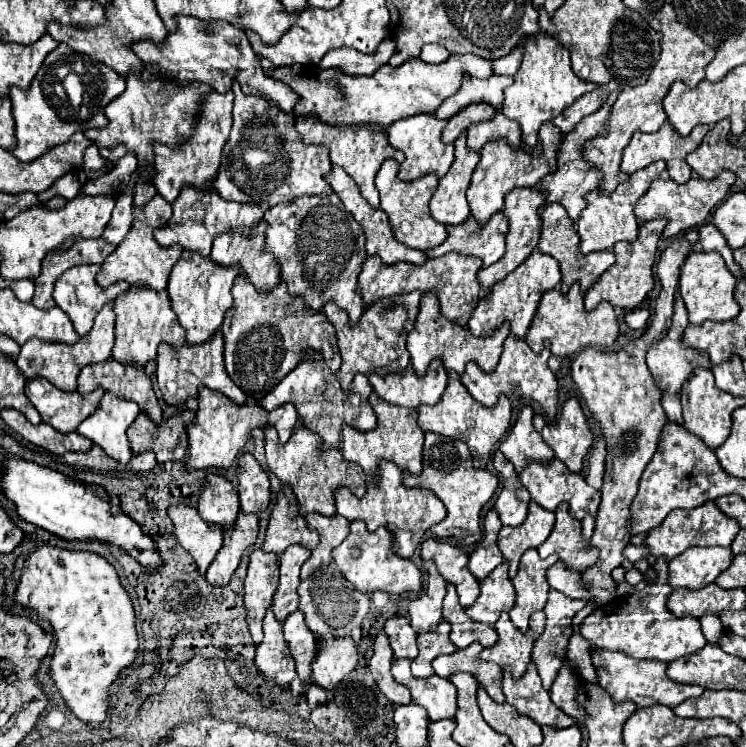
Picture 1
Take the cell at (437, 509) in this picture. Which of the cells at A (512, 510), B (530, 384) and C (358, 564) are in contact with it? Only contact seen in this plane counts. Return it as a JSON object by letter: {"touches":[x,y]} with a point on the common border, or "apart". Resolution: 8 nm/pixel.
{"A":"apart","B":"apart","C":{"touches":[388,529]}}

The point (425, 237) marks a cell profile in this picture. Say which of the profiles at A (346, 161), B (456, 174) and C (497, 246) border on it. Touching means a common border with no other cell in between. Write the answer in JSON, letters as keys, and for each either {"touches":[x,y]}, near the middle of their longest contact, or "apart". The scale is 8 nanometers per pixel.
{"A":{"touches":[376,174]},"B":{"touches":[429,207]},"C":{"touches":[440,243]}}

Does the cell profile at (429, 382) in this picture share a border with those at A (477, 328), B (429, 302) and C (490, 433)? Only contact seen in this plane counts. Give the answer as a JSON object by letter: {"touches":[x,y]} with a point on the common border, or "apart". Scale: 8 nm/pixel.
{"A":"apart","B":{"touches":[428,366]},"C":{"touches":[440,396]}}

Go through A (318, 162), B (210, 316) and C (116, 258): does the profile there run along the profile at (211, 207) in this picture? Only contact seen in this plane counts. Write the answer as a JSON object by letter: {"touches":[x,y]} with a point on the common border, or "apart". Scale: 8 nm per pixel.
{"A":{"touches":[239,201]},"B":{"touches":[196,251]},"C":{"touches":[164,226]}}

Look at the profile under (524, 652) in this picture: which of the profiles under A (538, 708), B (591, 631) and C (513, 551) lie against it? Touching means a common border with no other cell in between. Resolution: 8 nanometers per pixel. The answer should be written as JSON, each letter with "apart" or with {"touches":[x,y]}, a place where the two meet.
{"A":{"touches":[520,674]},"B":"apart","C":"apart"}

